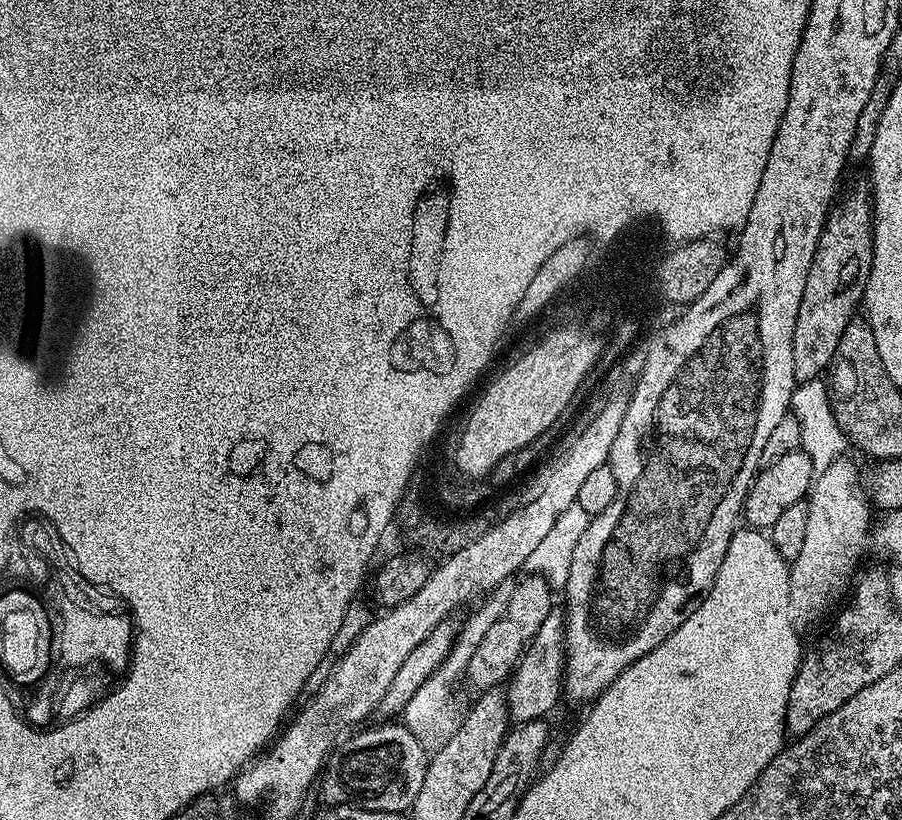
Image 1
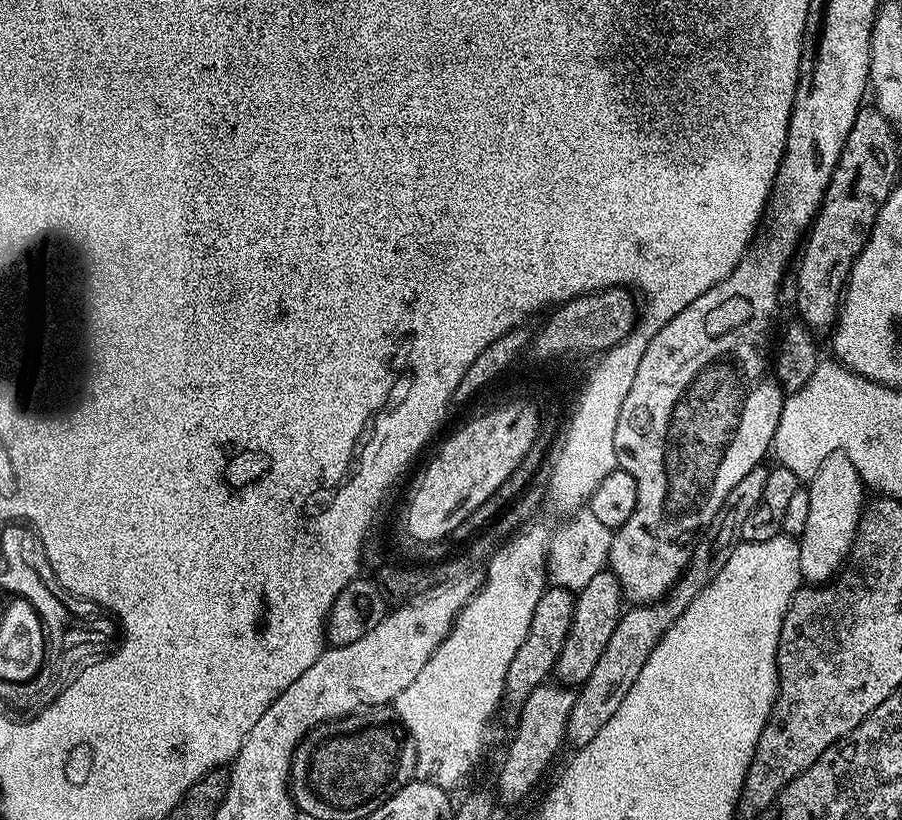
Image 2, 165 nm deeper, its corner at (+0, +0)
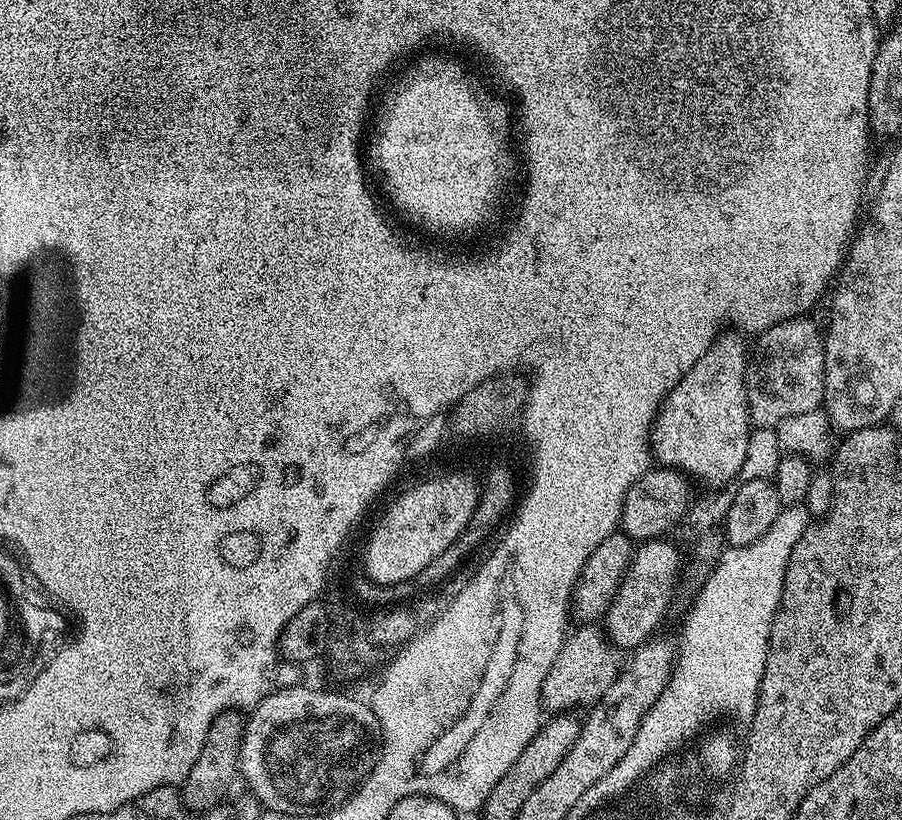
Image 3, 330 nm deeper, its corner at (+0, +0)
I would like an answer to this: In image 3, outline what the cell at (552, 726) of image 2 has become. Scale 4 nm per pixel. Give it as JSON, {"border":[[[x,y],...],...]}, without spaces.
{"border":[[[599,623],[580,624],[573,627],[565,635],[562,650],[558,650],[558,658],[554,658],[554,666],[550,666],[550,674],[546,674],[546,682],[542,682],[541,705],[549,708],[549,713],[559,714],[573,710],[587,710],[599,702],[602,694],[614,686],[621,665],[616,664],[617,649],[612,647],[607,632]]]}

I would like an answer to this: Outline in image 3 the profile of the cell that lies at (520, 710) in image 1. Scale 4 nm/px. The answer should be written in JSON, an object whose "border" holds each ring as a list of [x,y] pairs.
{"border":[[[661,538],[658,540],[643,541],[632,553],[632,564],[626,570],[626,578],[614,598],[608,613],[602,618],[602,627],[608,634],[608,639],[612,642],[612,647],[617,650],[635,650],[640,648],[647,640],[657,635],[660,623],[664,620],[664,615],[668,612],[668,607],[672,604],[672,599],[676,596],[676,583],[682,580],[682,569],[685,567],[685,557],[680,557],[680,552],[671,544],[671,539]]]}

